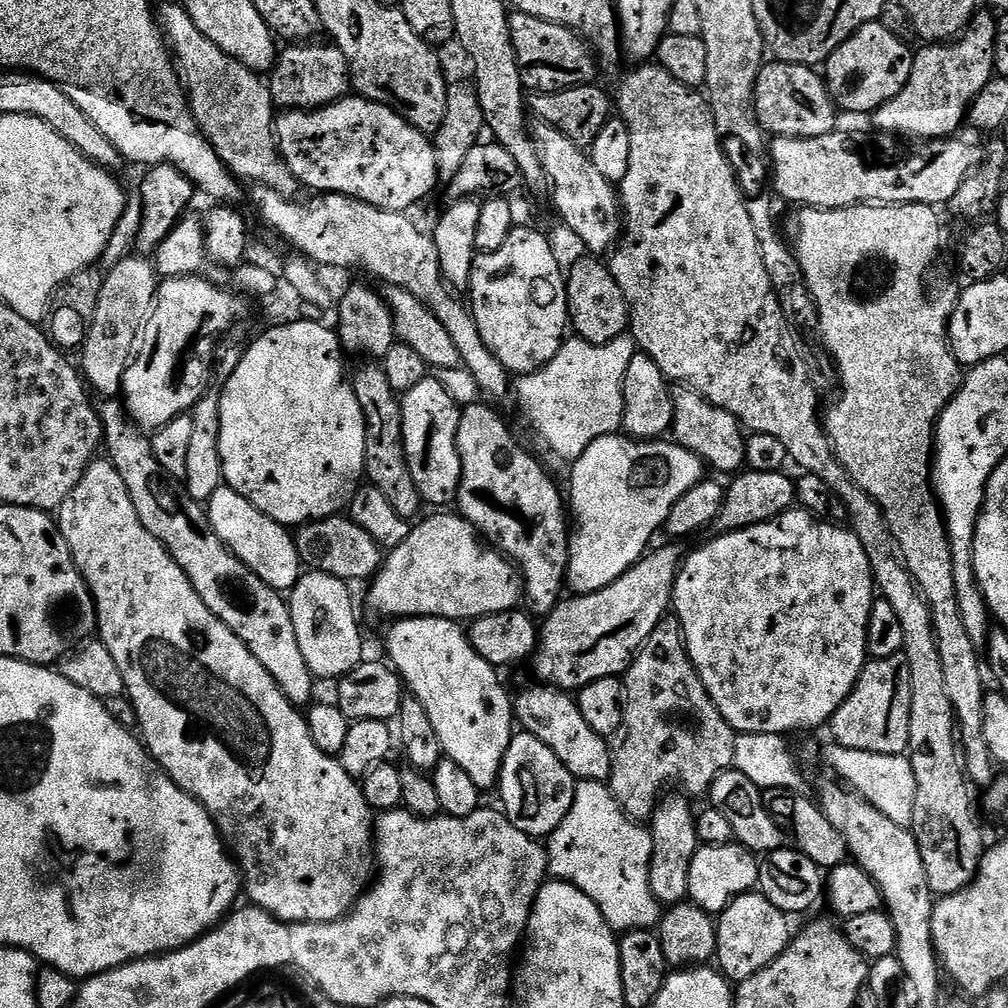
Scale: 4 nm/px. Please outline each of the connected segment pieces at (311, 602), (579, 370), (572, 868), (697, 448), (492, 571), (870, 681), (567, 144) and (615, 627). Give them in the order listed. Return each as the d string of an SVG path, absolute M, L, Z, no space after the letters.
M311 569L301 573L288 594L291 622L313 677L338 680L359 665L362 656L362 634L356 618L351 588L347 581Z
M628 334L614 338L608 344L568 338L549 364L515 381L514 396L516 394L521 410L528 415L533 430L548 443L554 455L574 462L590 442L621 431L623 379L636 353L636 342Z
M581 780L574 802L562 822L546 840L548 870L555 879L572 884L598 906L613 932L623 934L659 925L662 906L650 890L648 863L652 834L643 823L626 815L602 780Z
M677 387L671 393L673 420L670 429L675 443L681 444L695 456L699 456L709 469L717 468L720 472L736 474L745 467L746 432L734 414L722 410L702 398L690 388Z
M440 510L437 516L425 515L420 525L409 531L402 546L391 549L379 572L371 581L368 604L380 616L440 616L444 620L471 622L481 616L511 612L522 600L522 580L511 560L492 546L480 549L481 537L463 516L452 510Z
M903 654L881 660L869 659L854 690L833 714L830 721L831 728L832 736L836 739L833 741L842 748L887 756L902 756L907 753L910 742L910 666Z
M540 122L531 129L531 133L542 158L547 183L552 183L552 200L556 203L557 214L561 216L559 219L570 230L580 232L589 253L599 253L600 200L615 201L618 196L617 189L610 182L606 182L606 178L602 178L591 155L574 142L570 142L570 138L566 138L560 128Z
M674 545L649 551L626 574L622 574L610 586L585 596L569 595L561 599L553 612L549 612L540 628L540 643L536 645L536 676L541 685L559 688L569 694L585 688L598 678L623 677L640 647L654 634L654 630L672 608L672 587L680 572L682 552Z

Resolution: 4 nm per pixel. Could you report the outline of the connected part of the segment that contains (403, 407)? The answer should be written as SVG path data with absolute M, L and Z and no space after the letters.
M425 378L400 400L400 417L404 449L410 466L410 474L418 486L418 494L425 505L448 506L455 501L462 478L462 462L456 445L461 409L446 394L442 382Z

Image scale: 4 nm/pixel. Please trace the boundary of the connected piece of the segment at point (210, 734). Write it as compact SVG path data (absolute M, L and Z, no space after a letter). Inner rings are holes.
M93 459L78 486L74 486L72 493L61 502L58 509L58 523L62 538L66 538L74 562L82 578L88 583L88 589L92 591L96 603L99 643L104 644L106 650L110 650L110 656L114 658L114 662L118 662L118 670L122 670L124 691L136 711L139 731L144 731L142 740L148 753L182 791L189 792L194 799L200 801L200 805L206 811L211 812L225 845L238 861L242 873L243 891L246 896L248 892L249 898L252 899L249 901L284 924L325 924L351 912L357 900L373 883L374 873L378 868L374 847L374 809L363 797L363 790L357 777L346 774L337 757L327 756L322 750L318 750L318 746L314 746L314 738L310 738L305 713L284 697L282 690L266 670L266 666L262 666L262 662L258 662L258 658L250 654L246 645L212 613L210 606L202 602L198 590L194 590L182 566L178 566L178 562L174 562L166 546L158 542L158 538L154 538L154 534L150 534L146 526L142 526L138 510L134 510L134 502L130 502L126 482L122 482L122 474L113 466L111 460Z

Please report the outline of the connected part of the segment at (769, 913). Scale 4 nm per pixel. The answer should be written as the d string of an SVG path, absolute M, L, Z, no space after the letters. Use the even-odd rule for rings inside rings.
M751 890L734 897L719 913L716 925L715 963L729 981L739 982L758 974L774 958L781 956L790 943L789 917L774 902L770 902L758 890Z

